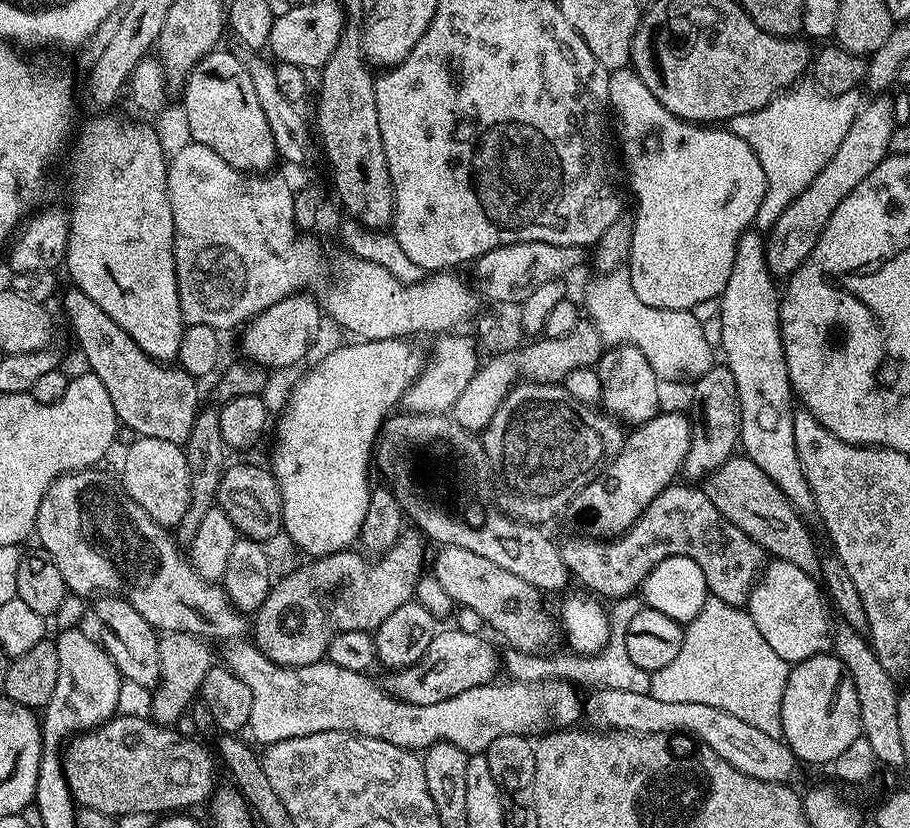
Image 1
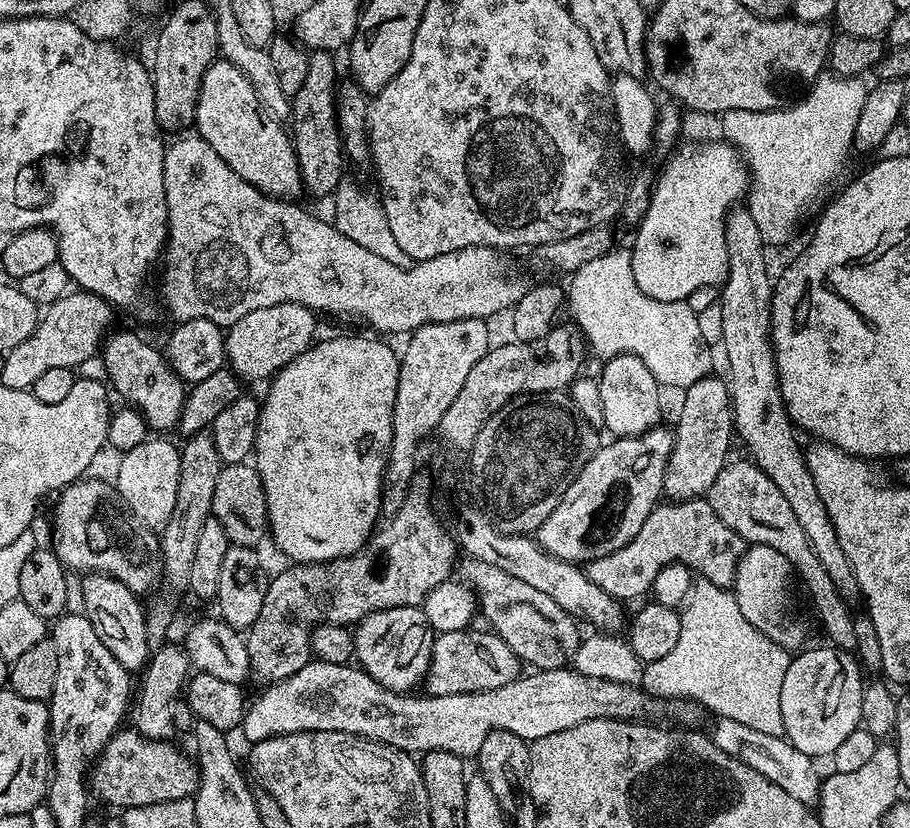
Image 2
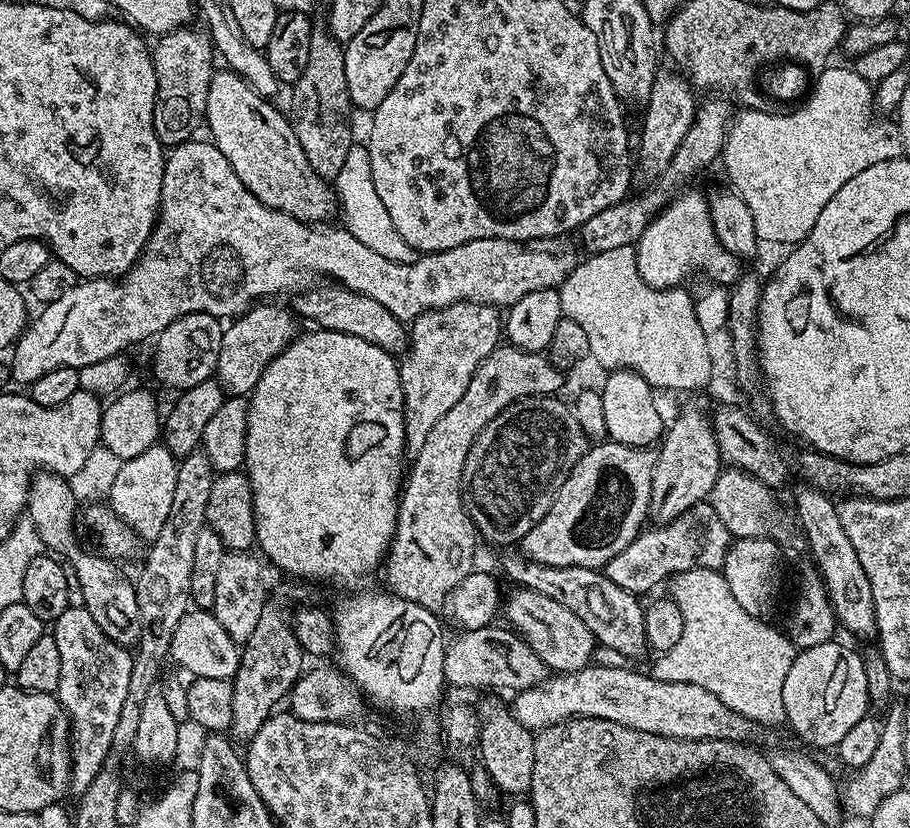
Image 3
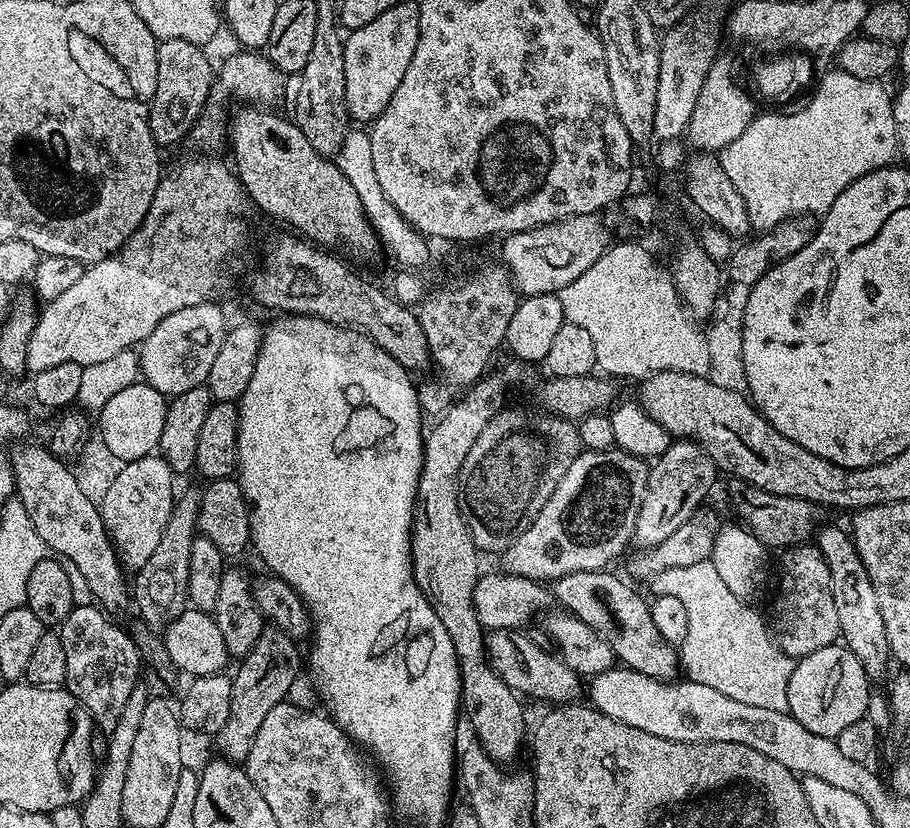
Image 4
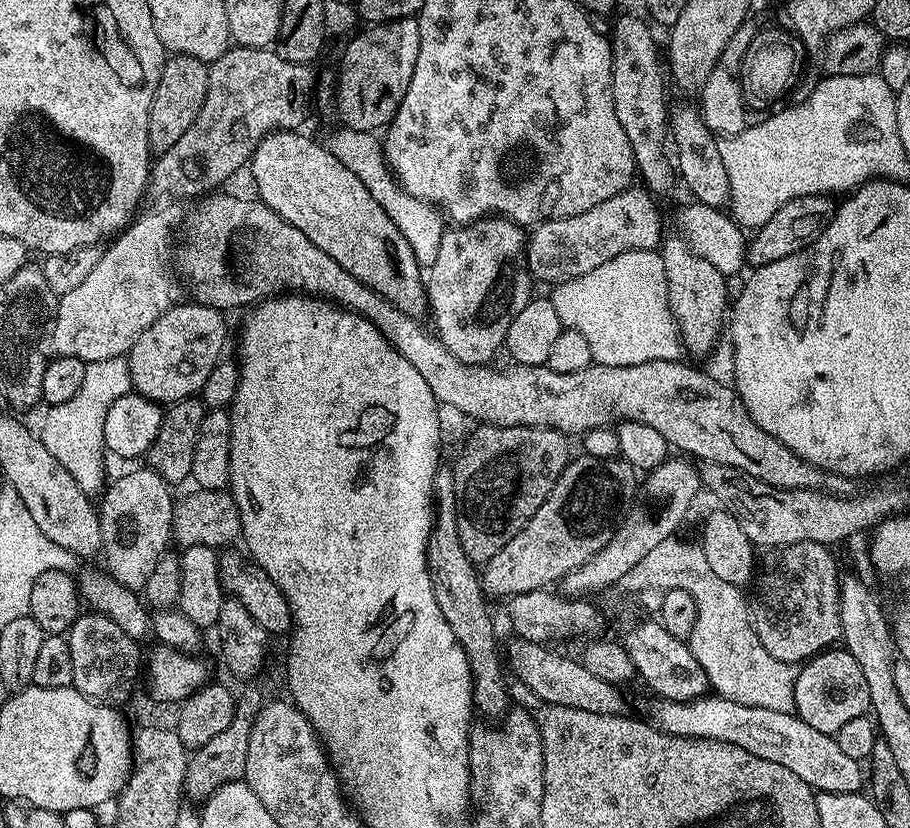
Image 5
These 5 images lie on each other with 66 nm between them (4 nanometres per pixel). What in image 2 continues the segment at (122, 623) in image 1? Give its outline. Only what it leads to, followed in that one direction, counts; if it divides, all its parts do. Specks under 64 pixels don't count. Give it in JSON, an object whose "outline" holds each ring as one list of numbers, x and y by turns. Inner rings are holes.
{"outline":[[99,574,85,575,79,581,78,588,83,593,84,615,94,626,94,630,98,630,110,654,114,654,114,658,118,658,118,662,122,662,122,666,130,674,139,673,150,659,146,636,146,608,142,602,140,605,141,597,126,586,122,586,122,582]]}

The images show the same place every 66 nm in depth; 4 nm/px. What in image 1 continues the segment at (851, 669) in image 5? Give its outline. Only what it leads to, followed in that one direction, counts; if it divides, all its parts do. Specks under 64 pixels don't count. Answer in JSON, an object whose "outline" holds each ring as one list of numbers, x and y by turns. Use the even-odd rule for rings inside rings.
{"outline":[[821,654,812,656,808,660,795,665,788,673,786,690,782,698,782,740,787,744,790,751,796,756,797,761,808,764,831,765,842,750,850,746,860,735,860,711,858,710,858,690,854,690,854,682,850,674,844,669,835,654]]}

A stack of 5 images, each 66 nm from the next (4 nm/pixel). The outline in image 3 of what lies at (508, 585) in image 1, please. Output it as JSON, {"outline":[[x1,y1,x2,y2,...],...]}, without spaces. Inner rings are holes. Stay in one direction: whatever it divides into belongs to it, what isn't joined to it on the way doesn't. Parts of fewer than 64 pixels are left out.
{"outline":[[519,586,511,590,513,592,509,596,507,593,502,604,503,615,508,615,507,623,530,646,530,650,534,650,534,654,542,658,549,670,556,674,577,672,593,663,598,645,590,626,586,626,586,622,582,622,578,614,554,602,554,598,546,598,546,594,538,594]]}

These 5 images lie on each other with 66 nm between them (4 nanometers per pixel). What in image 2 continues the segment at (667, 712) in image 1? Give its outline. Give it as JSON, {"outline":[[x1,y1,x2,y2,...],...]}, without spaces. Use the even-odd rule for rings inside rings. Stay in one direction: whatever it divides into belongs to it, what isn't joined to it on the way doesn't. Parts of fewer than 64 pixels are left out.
{"outline":[[719,717,711,729,710,735,715,745,731,757,746,762,751,769,757,770,763,777,769,778,776,786,781,786,786,794,793,795,803,804,813,805,820,797,822,774,819,773,815,759,802,753,785,737,759,733,758,730,745,726,734,719]]}

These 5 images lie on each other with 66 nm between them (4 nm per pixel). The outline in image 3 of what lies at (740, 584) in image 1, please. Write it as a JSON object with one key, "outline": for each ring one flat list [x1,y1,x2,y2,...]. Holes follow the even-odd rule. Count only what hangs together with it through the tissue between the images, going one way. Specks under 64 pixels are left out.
{"outline":[[711,502,695,504,686,510,686,514,678,514,678,518,668,524,645,527,634,538,634,542,622,550,622,554,614,554,614,558,610,558,602,571,610,578,610,582,614,582,614,586,622,586,622,590,627,592,643,594,679,572,699,568,723,569,733,539]]}

